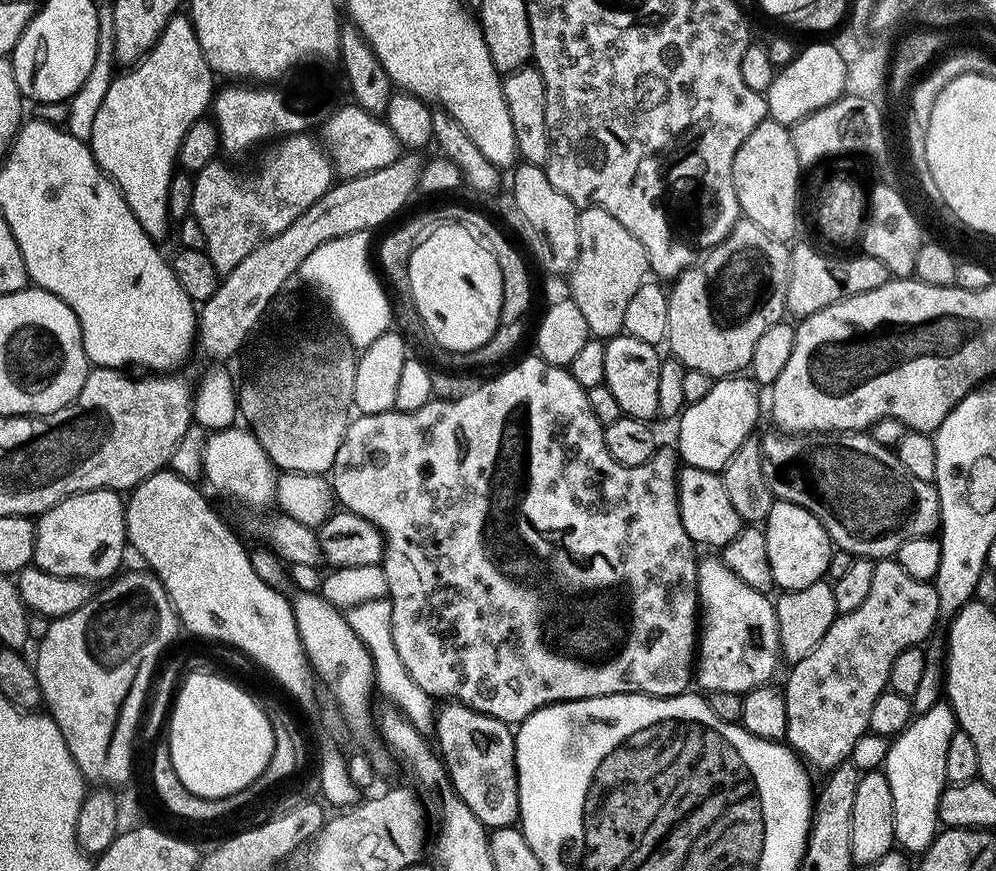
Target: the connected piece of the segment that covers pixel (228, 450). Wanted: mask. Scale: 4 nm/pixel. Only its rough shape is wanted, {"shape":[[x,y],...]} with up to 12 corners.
{"shape":[[249,429],[213,431],[205,481],[256,508],[275,503],[277,469]]}

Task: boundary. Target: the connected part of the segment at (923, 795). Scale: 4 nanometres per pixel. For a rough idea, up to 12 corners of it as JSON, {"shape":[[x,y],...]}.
{"shape":[[947,702],[889,743],[892,835],[908,852],[936,838],[957,730]]}

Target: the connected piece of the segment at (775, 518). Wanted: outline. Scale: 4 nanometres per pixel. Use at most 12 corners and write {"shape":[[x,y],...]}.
{"shape":[[776,500],[762,527],[772,583],[786,592],[827,577],[822,522]]}

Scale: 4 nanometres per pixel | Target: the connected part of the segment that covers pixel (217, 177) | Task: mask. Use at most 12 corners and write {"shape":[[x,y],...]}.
{"shape":[[321,141],[195,173],[190,215],[227,274],[334,184]]}

